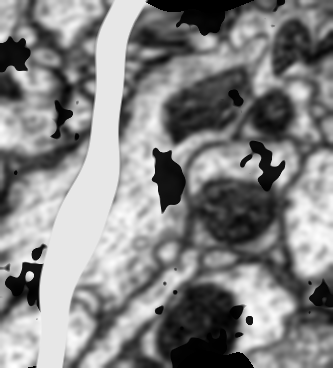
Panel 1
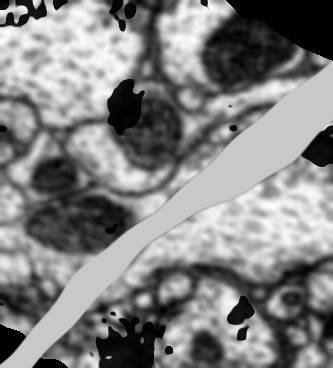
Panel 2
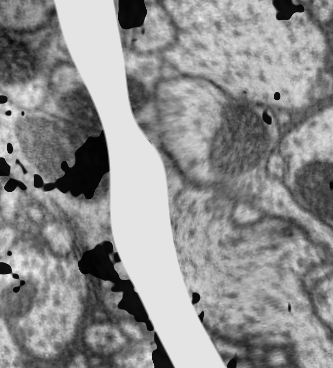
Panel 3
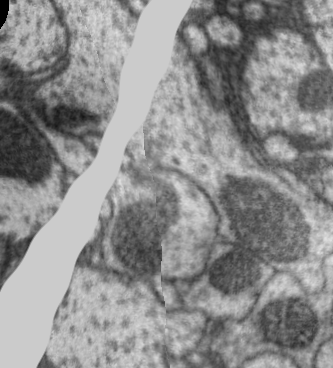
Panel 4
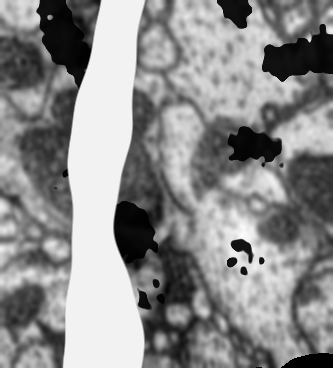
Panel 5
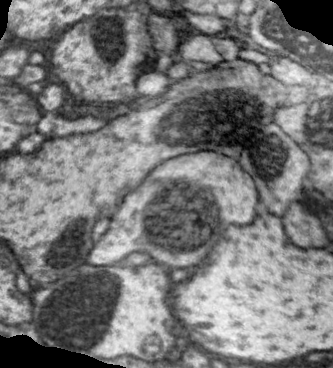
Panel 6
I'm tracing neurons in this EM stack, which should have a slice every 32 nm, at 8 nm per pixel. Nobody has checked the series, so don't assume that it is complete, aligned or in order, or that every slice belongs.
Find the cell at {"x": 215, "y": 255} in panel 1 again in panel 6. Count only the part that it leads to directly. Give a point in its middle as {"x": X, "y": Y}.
{"x": 137, "y": 259}

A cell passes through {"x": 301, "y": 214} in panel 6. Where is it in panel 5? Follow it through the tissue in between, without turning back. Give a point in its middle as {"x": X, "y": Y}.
{"x": 158, "y": 50}

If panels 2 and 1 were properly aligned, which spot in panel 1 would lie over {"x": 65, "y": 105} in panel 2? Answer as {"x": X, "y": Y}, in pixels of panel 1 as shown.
{"x": 321, "y": 176}

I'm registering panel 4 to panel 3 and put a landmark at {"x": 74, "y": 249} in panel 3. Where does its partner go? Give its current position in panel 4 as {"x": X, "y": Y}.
{"x": 260, "y": 138}

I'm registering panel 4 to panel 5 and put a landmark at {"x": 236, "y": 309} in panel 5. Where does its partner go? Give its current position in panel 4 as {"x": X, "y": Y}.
{"x": 120, "y": 19}

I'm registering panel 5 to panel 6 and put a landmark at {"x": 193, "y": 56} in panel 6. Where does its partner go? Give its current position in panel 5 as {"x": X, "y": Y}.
{"x": 9, "y": 223}

